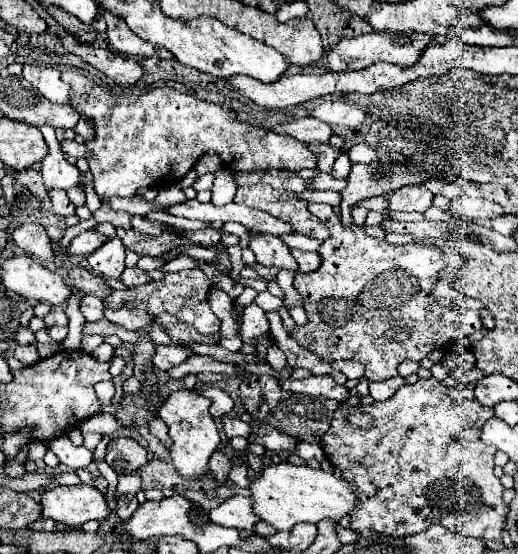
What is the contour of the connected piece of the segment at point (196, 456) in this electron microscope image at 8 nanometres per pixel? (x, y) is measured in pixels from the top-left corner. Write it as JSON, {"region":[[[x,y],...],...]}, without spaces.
{"region":[[[179,389],[171,393],[171,397],[167,397],[167,401],[159,407],[159,417],[167,423],[169,435],[173,439],[173,447],[171,447],[173,465],[177,473],[185,479],[199,481],[201,477],[211,473],[209,459],[217,449],[217,445],[221,443],[221,435],[209,413],[209,407],[211,407],[211,399],[199,395],[197,391],[187,391],[187,389]]]}

